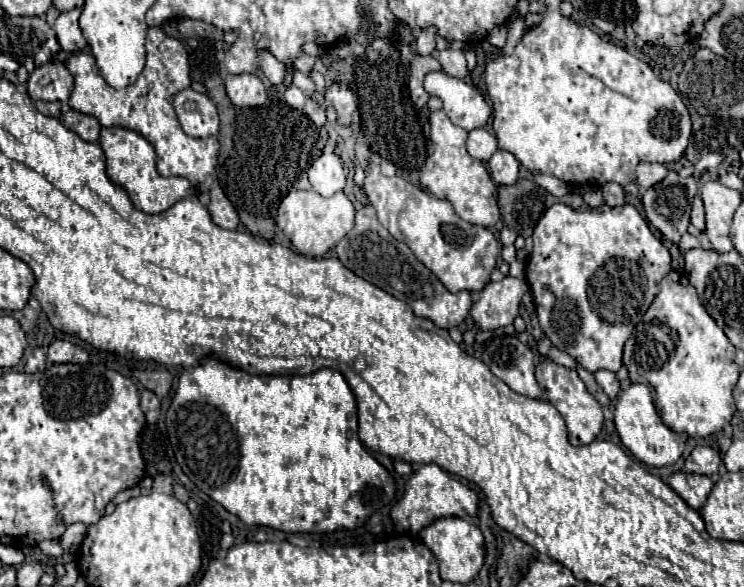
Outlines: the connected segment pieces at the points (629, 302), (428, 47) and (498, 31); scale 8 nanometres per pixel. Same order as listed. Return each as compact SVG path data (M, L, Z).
M556 203L552 205L544 215L542 219L538 221L538 225L534 227L534 249L530 253L530 259L526 263L526 281L530 285L530 291L532 291L532 297L534 297L534 305L536 305L536 313L538 313L538 319L540 319L540 327L544 331L544 335L550 339L550 343L554 347L558 347L560 351L566 351L570 357L576 359L578 367L590 371L590 373L596 373L600 369L608 369L608 371L618 371L622 367L622 349L624 349L624 343L626 339L632 335L636 323L644 317L644 313L648 311L648 307L652 305L652 301L656 299L660 287L658 283L670 273L670 253L668 249L664 247L664 243L650 231L648 227L648 221L632 207L632 205L620 205L620 207L612 207L612 209L586 209L586 211L576 211L564 203Z
M426 27L426 29L422 29L420 31L420 35L416 37L416 51L420 53L420 55L432 55L434 51L436 51L436 41L434 41L434 37L436 37L436 29L434 27Z
M505 25L494 28L487 36L487 40L495 47L502 48L507 39L507 29Z

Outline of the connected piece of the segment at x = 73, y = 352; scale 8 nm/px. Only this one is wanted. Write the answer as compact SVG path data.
M56 339L50 343L48 361L50 363L86 363L88 353L80 345L74 345L64 339Z

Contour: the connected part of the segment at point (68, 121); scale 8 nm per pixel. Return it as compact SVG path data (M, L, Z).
M64 109L60 121L64 123L64 127L74 131L76 135L80 135L80 139L84 139L88 143L96 143L100 137L100 123L92 115L84 115L74 109Z

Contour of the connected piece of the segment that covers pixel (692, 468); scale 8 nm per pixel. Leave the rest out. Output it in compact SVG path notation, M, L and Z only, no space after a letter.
M696 447L690 457L684 461L682 471L684 473L694 473L694 475L708 475L714 477L718 475L720 467L720 455L712 447Z

